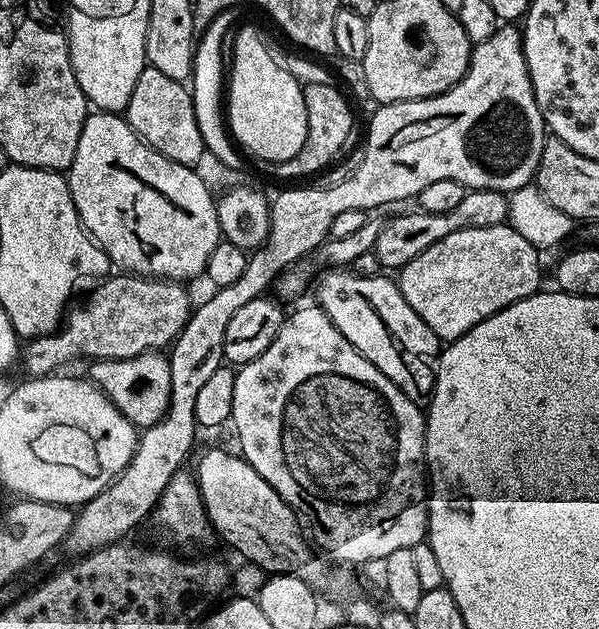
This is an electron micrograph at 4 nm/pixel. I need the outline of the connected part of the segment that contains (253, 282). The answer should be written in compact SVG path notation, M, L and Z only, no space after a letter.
M503 24L492 35L492 39L484 39L484 43L474 45L470 50L470 65L466 74L448 91L435 97L425 97L415 101L393 101L390 105L379 104L378 110L370 117L370 130L364 133L366 150L362 153L362 162L347 175L343 181L335 185L314 185L311 189L282 189L270 201L270 234L266 242L253 250L246 258L244 272L240 279L228 283L228 287L214 289L211 297L202 306L195 308L182 334L169 346L170 363L170 402L166 414L152 427L141 430L138 434L138 446L132 455L130 465L114 481L104 487L100 495L96 495L77 510L74 526L66 538L65 548L75 549L75 554L91 553L103 545L121 542L142 520L153 514L158 505L164 487L183 468L186 456L194 445L194 429L196 430L196 395L208 383L208 379L217 369L223 368L224 331L232 315L244 307L244 303L252 303L252 299L263 296L266 288L277 282L283 271L289 270L293 261L315 252L323 241L330 237L332 219L343 211L373 211L381 205L390 205L393 201L406 201L417 198L428 183L436 183L436 179L456 179L456 183L465 185L467 190L491 189L504 194L515 193L535 180L540 155L548 140L546 121L542 118L540 107L536 103L536 95L532 87L532 79L528 75L528 63L524 59L521 32L513 24Z

